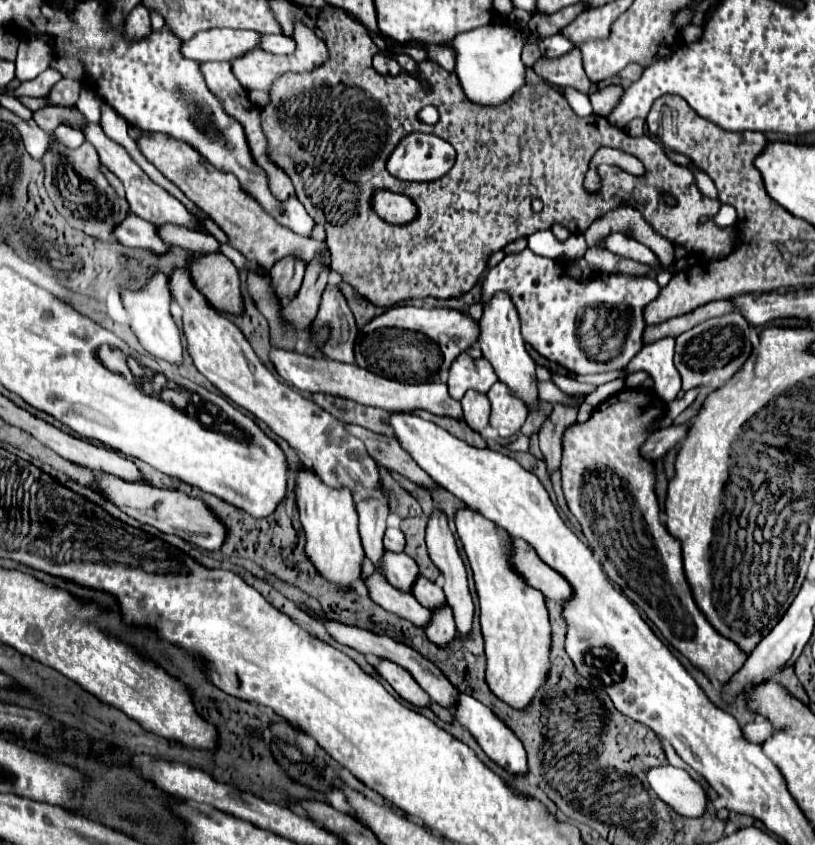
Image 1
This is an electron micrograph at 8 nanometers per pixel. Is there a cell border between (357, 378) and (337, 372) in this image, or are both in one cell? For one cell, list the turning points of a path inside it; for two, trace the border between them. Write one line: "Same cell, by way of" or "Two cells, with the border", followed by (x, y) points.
Same cell, by way of (347, 376)

